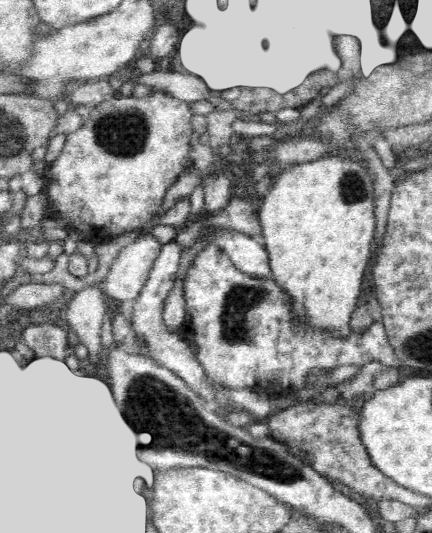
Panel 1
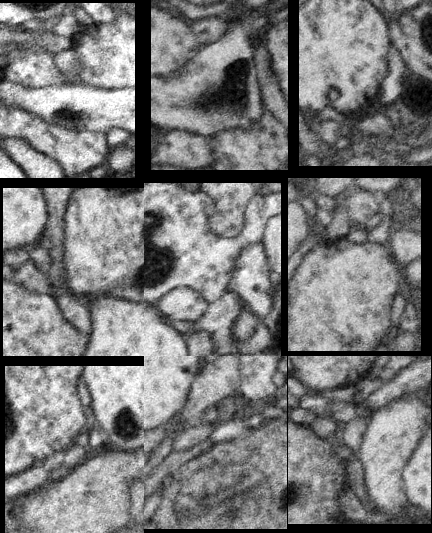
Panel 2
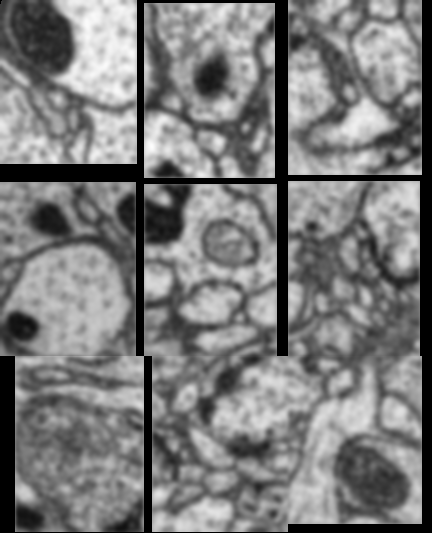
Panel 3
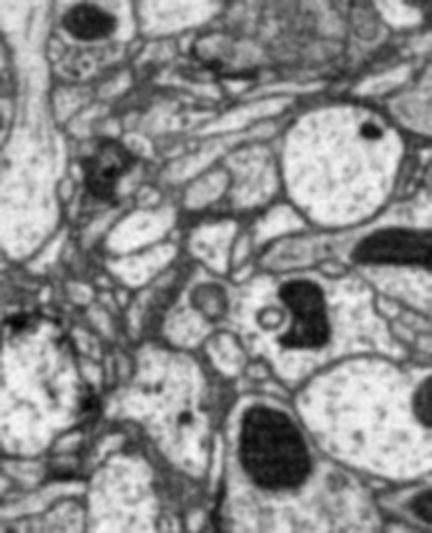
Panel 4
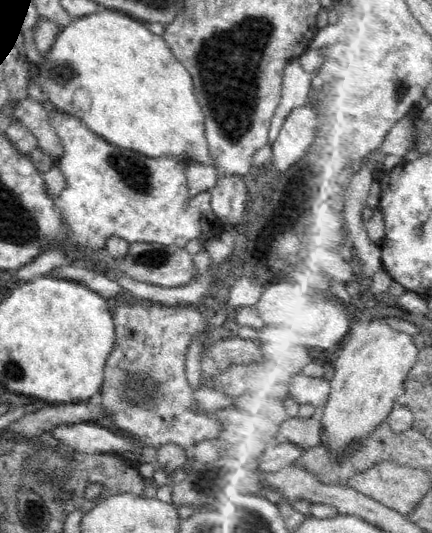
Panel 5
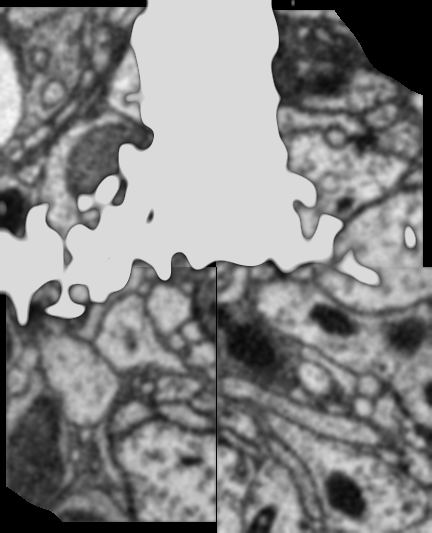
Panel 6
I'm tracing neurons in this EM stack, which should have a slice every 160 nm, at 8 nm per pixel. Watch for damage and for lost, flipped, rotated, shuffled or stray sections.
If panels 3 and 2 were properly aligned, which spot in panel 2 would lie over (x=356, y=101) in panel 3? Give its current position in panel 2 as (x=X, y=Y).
(x=217, y=37)

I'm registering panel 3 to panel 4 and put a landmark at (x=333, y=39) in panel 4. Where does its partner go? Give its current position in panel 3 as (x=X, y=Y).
(x=38, y=434)

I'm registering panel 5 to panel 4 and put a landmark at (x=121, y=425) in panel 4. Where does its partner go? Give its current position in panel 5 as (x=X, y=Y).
(x=362, y=146)

